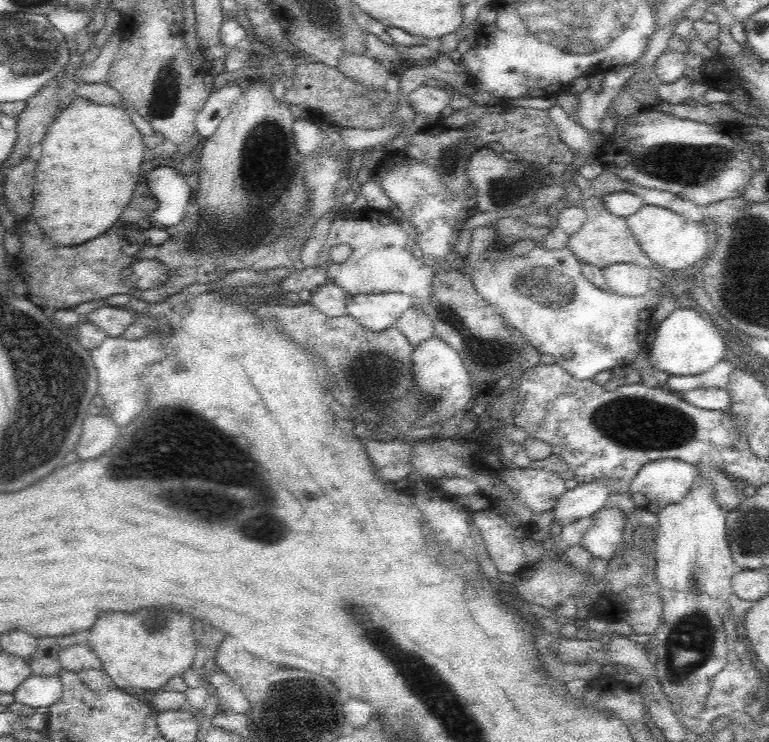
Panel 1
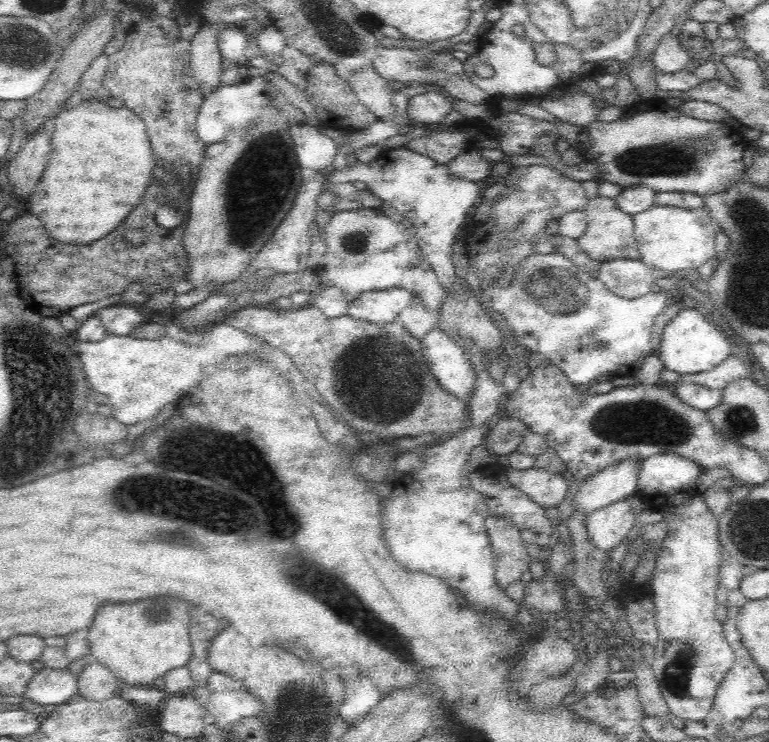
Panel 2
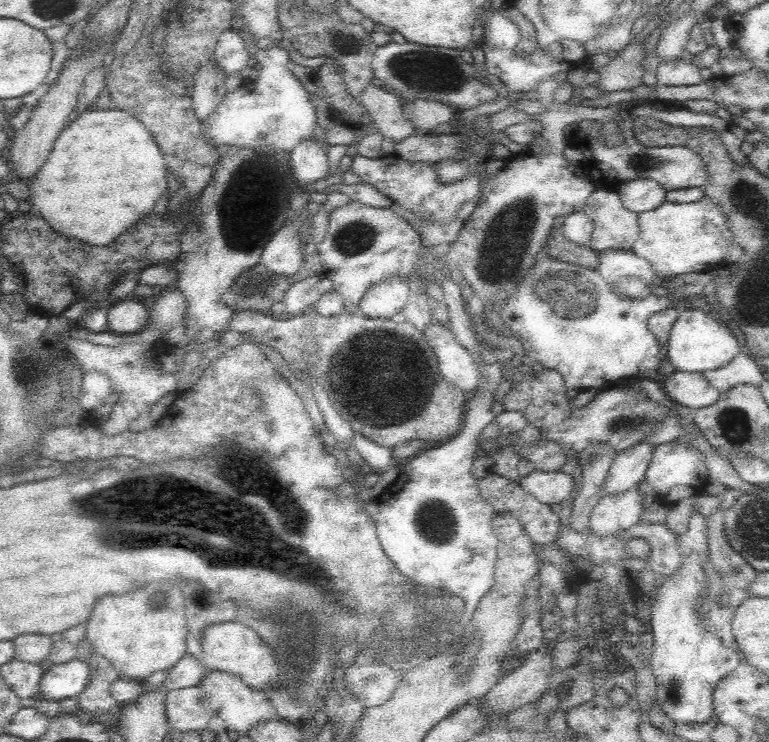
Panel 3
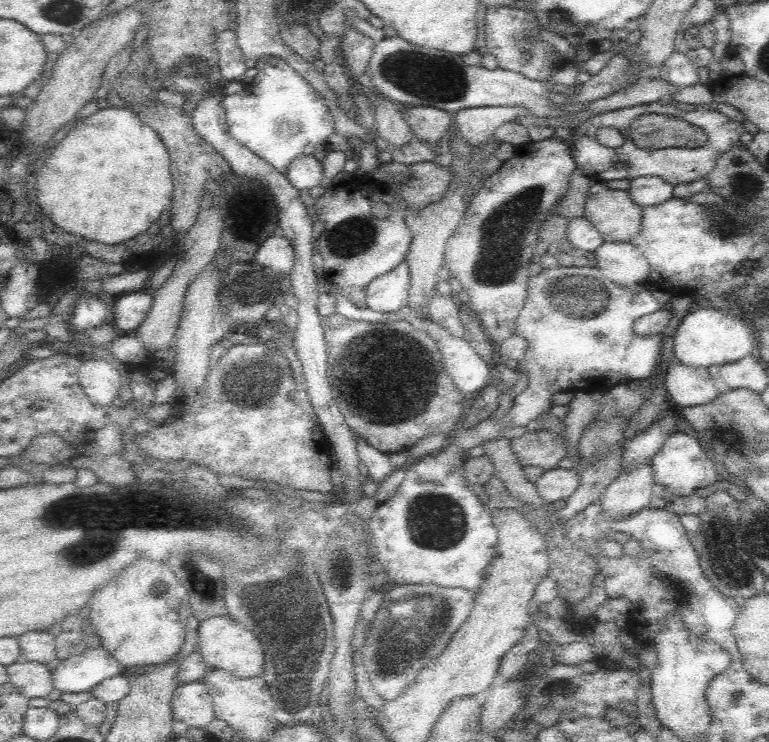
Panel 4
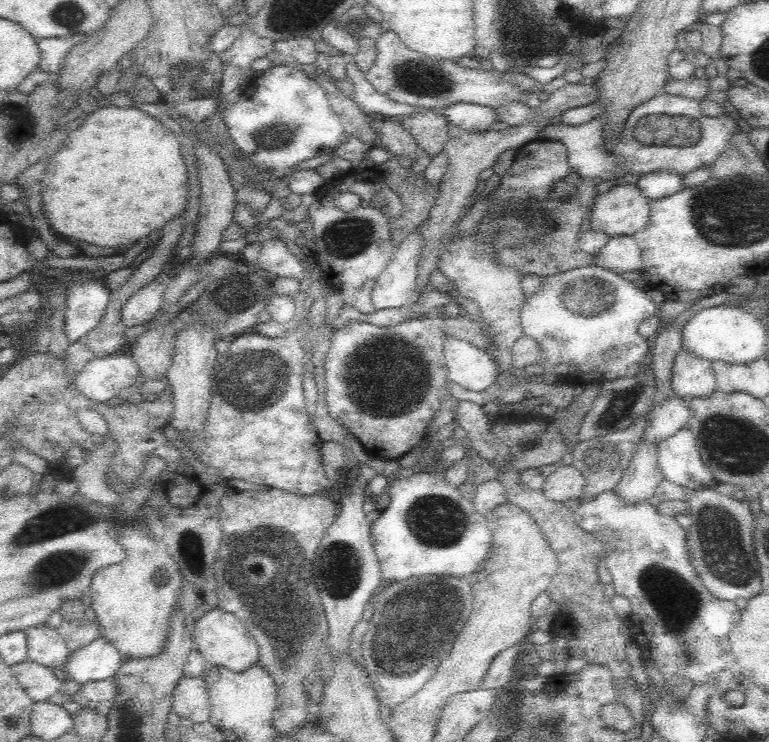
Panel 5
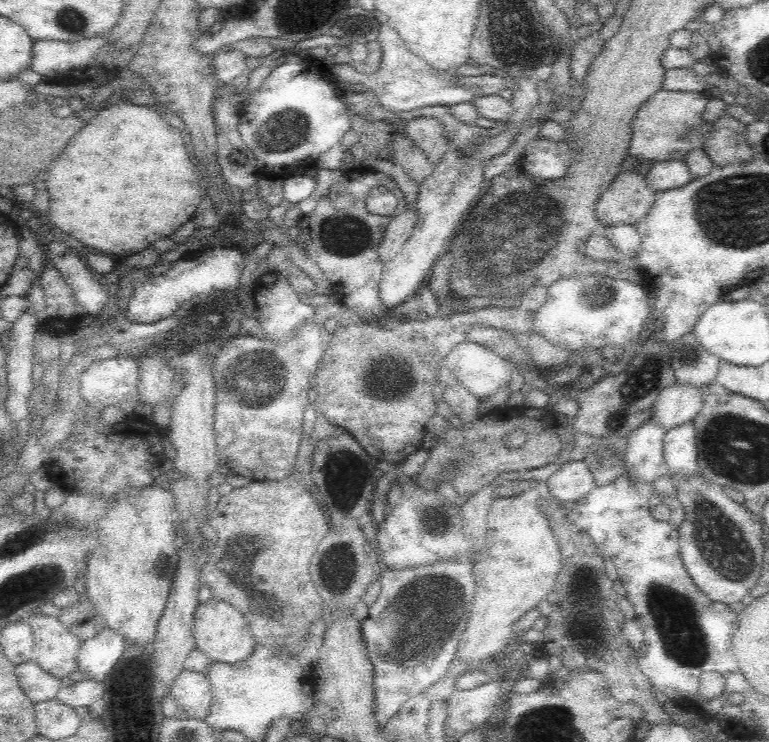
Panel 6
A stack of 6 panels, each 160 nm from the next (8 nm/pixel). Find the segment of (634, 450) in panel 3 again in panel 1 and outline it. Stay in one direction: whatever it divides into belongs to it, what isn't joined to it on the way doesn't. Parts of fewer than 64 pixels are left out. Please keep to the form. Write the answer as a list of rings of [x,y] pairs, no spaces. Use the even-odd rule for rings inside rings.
[[[594,480],[580,484],[567,491],[554,506],[554,518],[560,524],[576,522],[578,519],[595,515],[606,506],[608,497],[614,493],[607,480]]]

